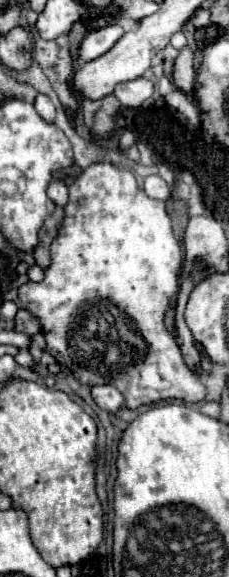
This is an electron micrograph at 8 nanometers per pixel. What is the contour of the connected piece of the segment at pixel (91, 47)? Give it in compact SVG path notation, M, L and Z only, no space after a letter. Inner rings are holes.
M117 23L91 29L87 33L87 37L83 39L83 43L81 43L79 57L85 59L85 61L91 61L91 59L101 57L103 53L107 53L123 37L123 33L125 33L123 27L117 25Z

